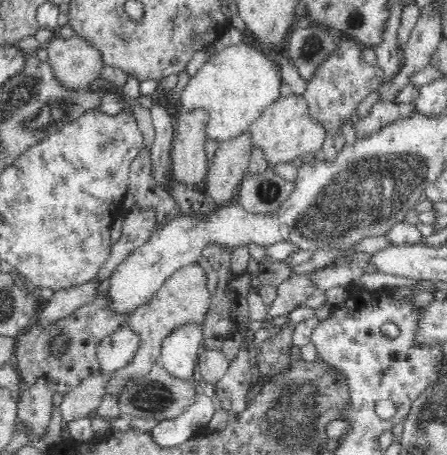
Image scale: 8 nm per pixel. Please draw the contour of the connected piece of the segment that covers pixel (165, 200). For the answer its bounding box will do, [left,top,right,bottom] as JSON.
[128,148,177,225]

